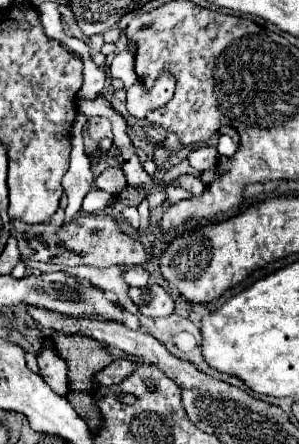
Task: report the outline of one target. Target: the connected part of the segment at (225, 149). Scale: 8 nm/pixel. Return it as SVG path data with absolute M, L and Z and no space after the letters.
M220 135L220 141L218 141L218 147L216 147L216 149L218 149L218 155L220 155L220 157L224 155L224 157L230 159L230 157L234 155L234 143L232 143L232 139L226 137L226 135Z

